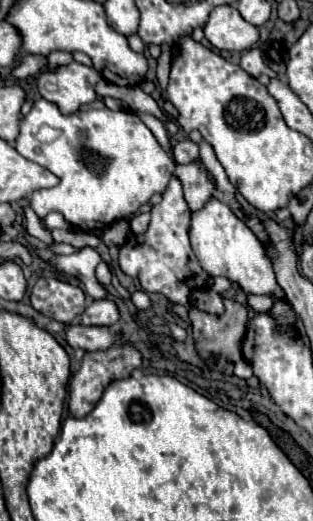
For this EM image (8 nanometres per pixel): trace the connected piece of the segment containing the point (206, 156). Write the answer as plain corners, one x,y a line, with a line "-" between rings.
201,141
201,143
199,143
199,151
201,151
201,161
203,161
203,165
213,173
213,177
215,177
217,185
221,187
221,191
225,191
225,199
221,199
221,201
225,201
225,203
241,217
241,211
237,211
237,207
233,207
233,203
229,203
229,199
235,199
235,187
229,183
229,179
227,179
223,167
221,167
221,163
219,163
217,157
215,157
213,147
211,147
207,141

